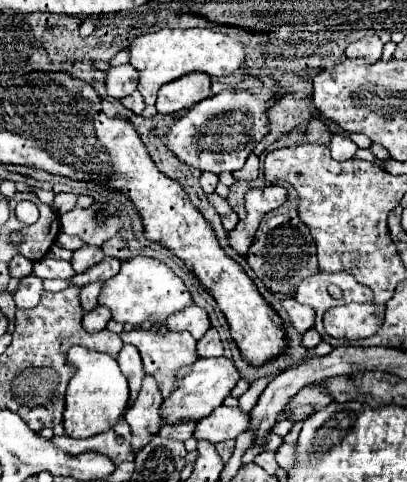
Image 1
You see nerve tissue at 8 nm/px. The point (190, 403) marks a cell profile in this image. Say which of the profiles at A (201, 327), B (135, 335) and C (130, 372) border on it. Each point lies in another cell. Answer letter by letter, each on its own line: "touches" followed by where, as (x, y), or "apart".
A: apart
B: touches (174, 377)
C: apart

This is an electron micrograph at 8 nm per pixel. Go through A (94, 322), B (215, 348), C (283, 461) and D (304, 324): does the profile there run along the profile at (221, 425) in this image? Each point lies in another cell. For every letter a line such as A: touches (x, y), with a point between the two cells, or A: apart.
A: apart
B: apart
C: apart
D: apart

